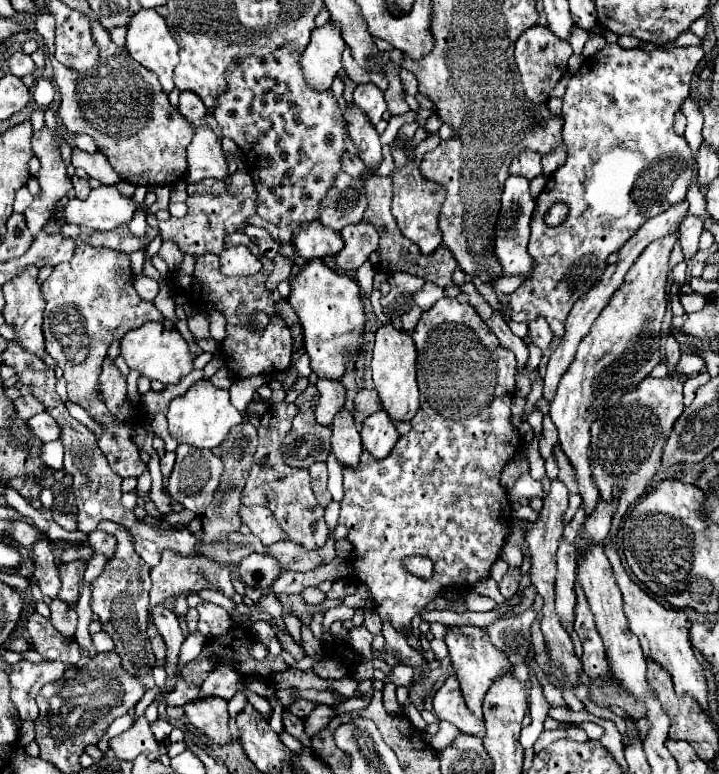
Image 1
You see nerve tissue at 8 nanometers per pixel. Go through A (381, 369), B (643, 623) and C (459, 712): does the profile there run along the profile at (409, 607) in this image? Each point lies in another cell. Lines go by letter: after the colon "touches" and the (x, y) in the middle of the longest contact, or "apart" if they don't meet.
A: touches (416, 375)
B: apart
C: apart

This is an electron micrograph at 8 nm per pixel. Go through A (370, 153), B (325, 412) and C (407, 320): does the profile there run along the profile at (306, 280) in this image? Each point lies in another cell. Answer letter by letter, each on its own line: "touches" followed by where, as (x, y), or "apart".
A: apart
B: touches (328, 378)
C: apart

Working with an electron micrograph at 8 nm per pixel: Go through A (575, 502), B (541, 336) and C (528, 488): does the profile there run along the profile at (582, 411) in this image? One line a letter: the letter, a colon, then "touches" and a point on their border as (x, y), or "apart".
A: touches (580, 498)
B: apart
C: apart

